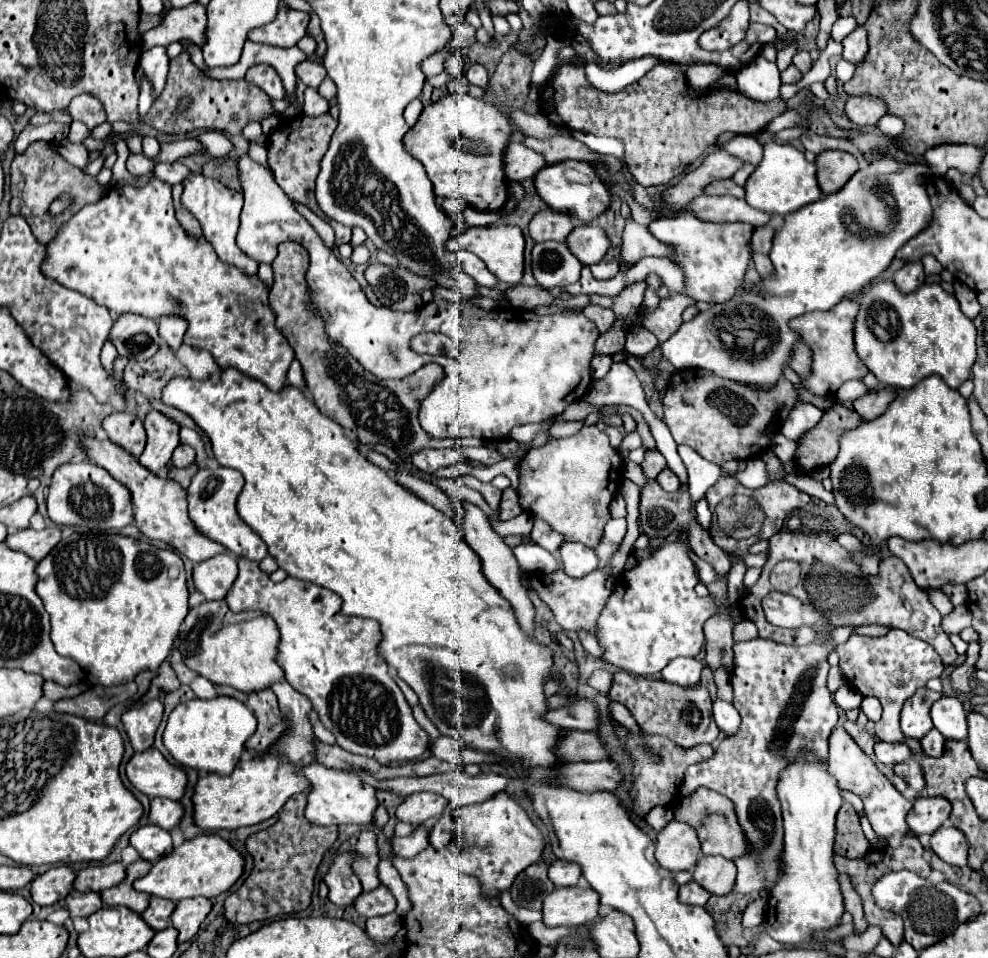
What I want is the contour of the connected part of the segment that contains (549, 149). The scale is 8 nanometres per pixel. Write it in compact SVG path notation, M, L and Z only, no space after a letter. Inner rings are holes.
M555 136L555 138L549 138L549 140L525 138L523 144L527 148L533 148L537 154L541 154L549 164L555 164L555 162L561 162L561 160L583 160L583 162L603 160L609 166L609 172L617 172L623 166L617 158L595 154L585 144L581 144L579 140L573 140L571 136Z

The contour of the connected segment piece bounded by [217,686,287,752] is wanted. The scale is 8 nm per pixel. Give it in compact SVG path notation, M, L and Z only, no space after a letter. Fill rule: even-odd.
M217 686L217 690L223 696L231 696L231 698L241 700L247 708L251 708L255 712L257 730L247 740L249 750L263 752L271 744L275 744L284 734L287 729L287 722L285 722L285 718L280 712L277 697L271 688L267 688L263 692L257 692L257 694L243 694L243 692L237 692L235 688L229 688L229 686ZM267 700L273 700L273 702L267 702ZM269 706L273 706L273 708L269 708Z

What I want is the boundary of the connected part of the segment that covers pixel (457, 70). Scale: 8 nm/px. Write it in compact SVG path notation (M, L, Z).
M453 52L449 62L447 62L447 72L451 74L453 80L461 80L463 78L463 54L461 52Z

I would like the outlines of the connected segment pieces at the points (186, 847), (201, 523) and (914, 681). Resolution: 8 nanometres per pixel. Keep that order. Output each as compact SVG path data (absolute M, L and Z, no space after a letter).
M201 834L173 848L171 854L155 862L149 874L139 878L133 886L135 890L149 892L153 896L161 896L173 902L179 902L183 898L193 898L193 896L215 898L221 892L227 892L239 880L243 868L245 868L245 858L235 846L231 846L227 840L215 834Z
M219 466L217 470L199 470L195 478L191 480L191 486L187 488L189 492L189 518L197 528L211 540L223 544L229 552L235 556L243 556L249 560L261 562L269 552L265 548L265 542L261 536L257 536L237 514L235 502L243 490L243 476L237 470Z
M889 630L885 636L851 636L845 644L837 646L841 672L853 688L863 696L875 696L883 706L883 716L875 722L875 734L883 742L901 742L907 744L915 756L923 756L921 744L917 740L905 740L905 734L899 726L899 714L903 702L915 694L917 688L923 688L927 680L941 676L943 664L935 648L919 638L909 636L903 630Z

